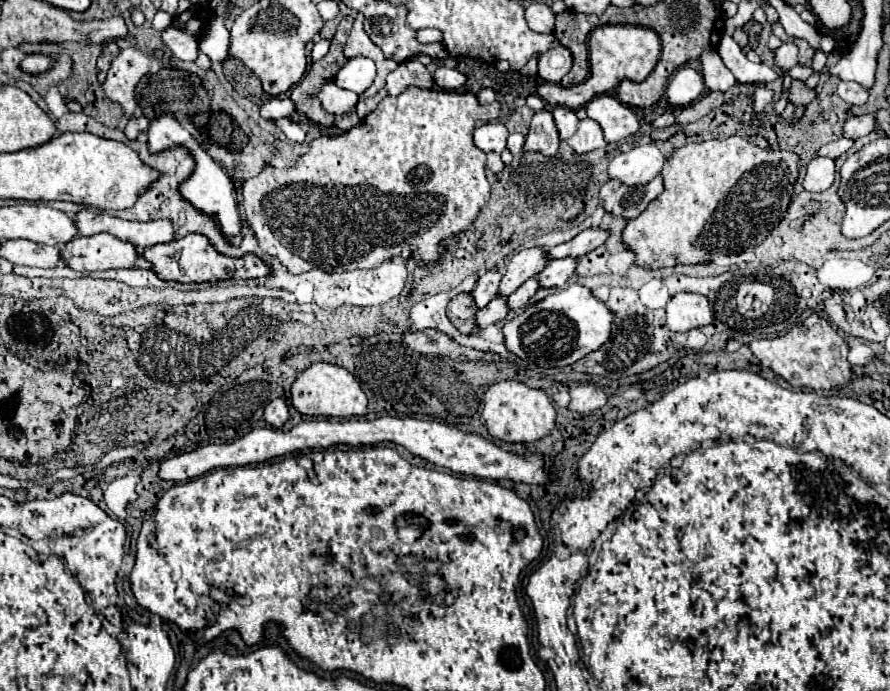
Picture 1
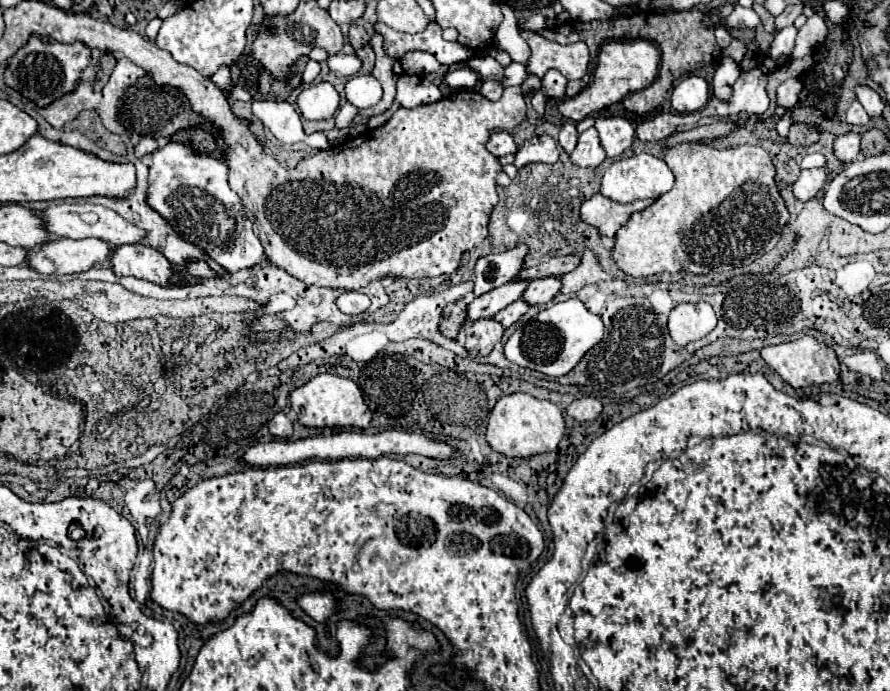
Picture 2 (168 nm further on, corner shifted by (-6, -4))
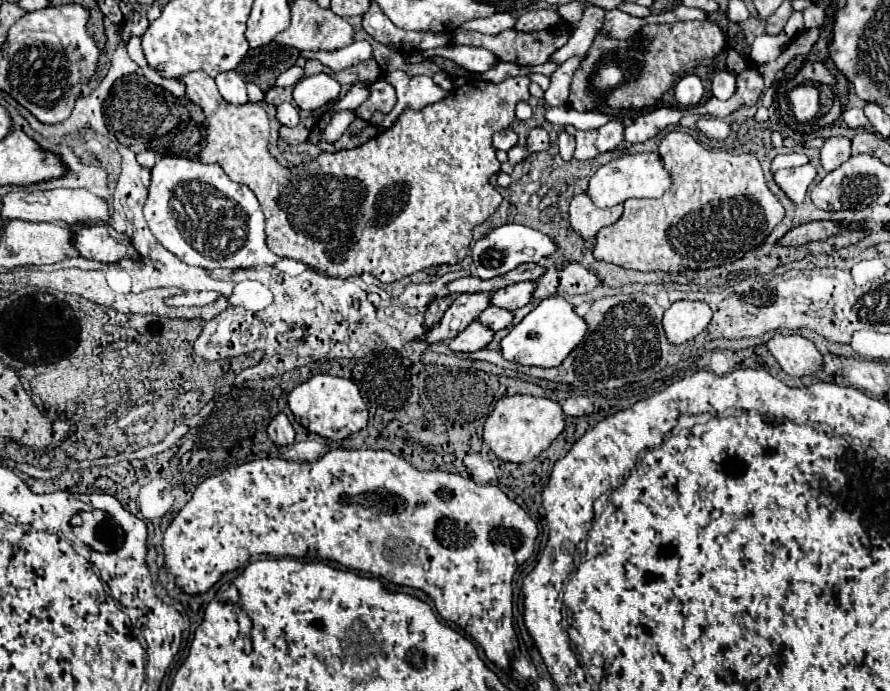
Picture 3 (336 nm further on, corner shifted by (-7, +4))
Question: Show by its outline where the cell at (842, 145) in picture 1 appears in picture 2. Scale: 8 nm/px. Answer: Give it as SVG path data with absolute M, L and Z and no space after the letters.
M815 152L815 154L807 154L805 158L803 158L803 162L801 162L801 168L823 168L827 164L827 158L823 156L823 154L819 154L819 152Z

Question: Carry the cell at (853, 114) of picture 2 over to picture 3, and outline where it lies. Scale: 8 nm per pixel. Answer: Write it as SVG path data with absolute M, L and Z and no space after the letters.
M848 108L848 110L844 110L842 120L844 120L844 124L848 128L864 128L868 124L868 120L866 120L866 116L864 116L864 112L860 108Z

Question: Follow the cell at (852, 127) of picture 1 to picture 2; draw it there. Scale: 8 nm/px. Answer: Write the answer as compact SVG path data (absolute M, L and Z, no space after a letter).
M847 132L843 136L837 136L833 150L835 150L835 154L837 154L837 158L841 162L853 162L853 160L857 160L857 156L861 152L861 134Z

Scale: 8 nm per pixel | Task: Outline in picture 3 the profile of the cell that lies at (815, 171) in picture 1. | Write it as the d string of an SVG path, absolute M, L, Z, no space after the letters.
M804 164L798 168L774 172L774 182L794 204L800 204L804 200L806 190L808 190L810 182L814 180L814 176L816 176L816 168L812 164Z

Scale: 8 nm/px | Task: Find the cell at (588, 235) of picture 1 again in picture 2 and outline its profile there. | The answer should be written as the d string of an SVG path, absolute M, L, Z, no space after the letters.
M555 254L549 260L543 260L541 264L529 268L529 270L521 270L517 278L527 278L527 280L535 280L535 278L545 278L545 276L563 276L565 272L571 272L573 268L577 268L577 264L581 262L581 258L577 254Z

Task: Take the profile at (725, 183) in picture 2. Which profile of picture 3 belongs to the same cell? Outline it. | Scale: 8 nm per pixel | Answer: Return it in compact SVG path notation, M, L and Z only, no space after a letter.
M672 130L668 132L662 140L660 140L660 158L664 160L666 164L666 170L670 172L670 178L672 178L672 186L658 198L658 200L626 200L624 202L624 212L620 216L618 222L606 226L606 228L600 228L598 230L598 236L596 236L596 244L594 244L594 250L592 250L592 256L596 260L602 260L602 262L610 262L610 264L616 264L616 266L622 266L622 268L630 268L630 270L640 270L640 272L682 272L682 270L706 270L706 268L716 268L716 266L722 266L722 264L730 264L730 262L736 262L738 258L742 258L744 254L756 250L764 240L766 236L772 232L772 228L776 224L782 222L784 218L784 208L782 204L776 200L776 196L768 190L766 186L766 180L764 180L764 174L762 174L762 166L758 162L758 158L754 154L730 154L730 152L714 152L712 148L704 148L702 144L698 144L688 132L682 132L682 130Z

